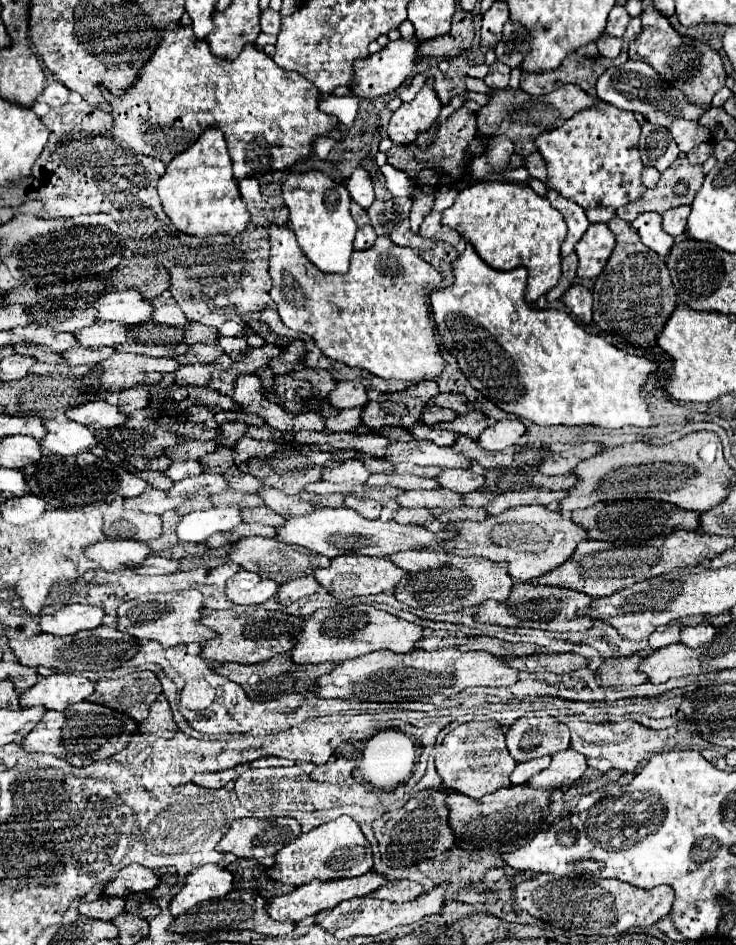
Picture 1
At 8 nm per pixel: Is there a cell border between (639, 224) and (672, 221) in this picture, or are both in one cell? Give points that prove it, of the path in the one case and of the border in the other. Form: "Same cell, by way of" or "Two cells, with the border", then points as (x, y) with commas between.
Two cells, with the border (662, 214), (663, 229), (667, 233), (669, 233), (669, 235), (672, 235), (674, 238), (677, 239)

